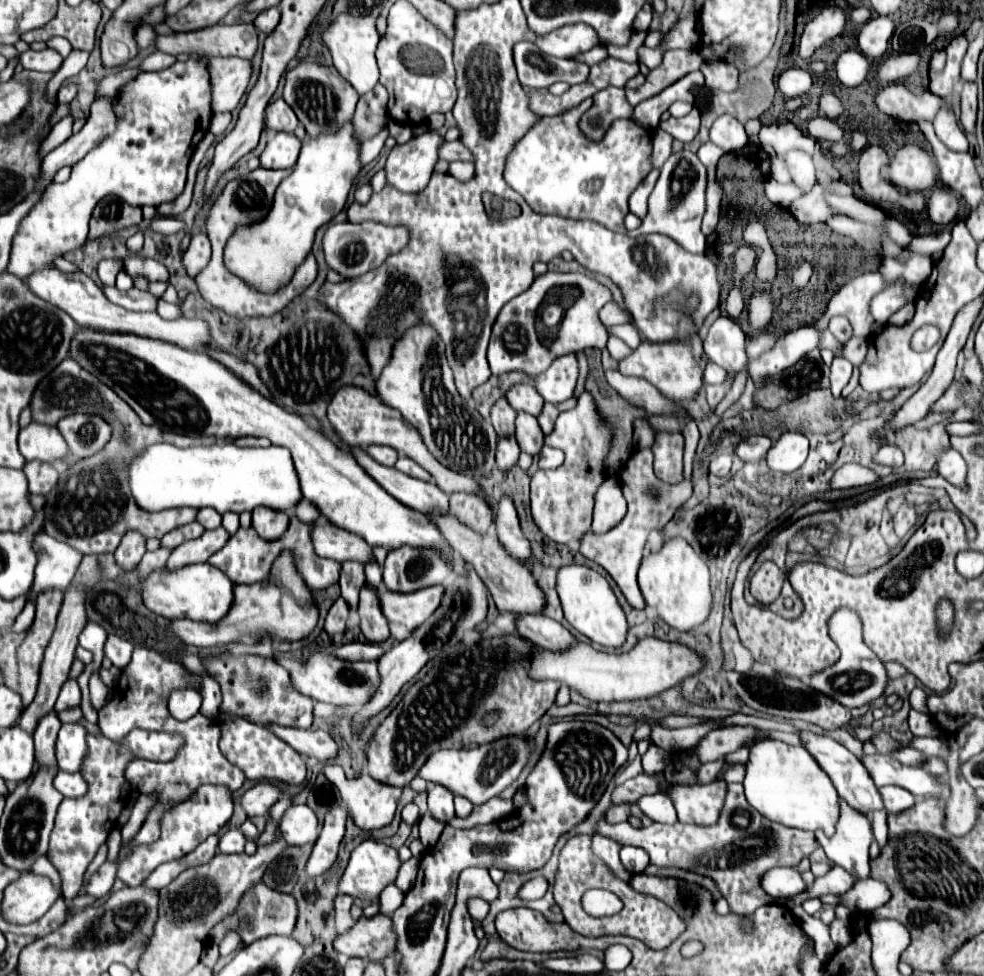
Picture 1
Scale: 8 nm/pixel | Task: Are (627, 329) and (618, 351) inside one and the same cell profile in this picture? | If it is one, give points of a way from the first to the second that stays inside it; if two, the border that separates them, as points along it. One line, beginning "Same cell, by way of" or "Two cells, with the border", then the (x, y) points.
Two cells, with the border (610, 334), (612, 334), (612, 336), (620, 338), (620, 340), (623, 340), (630, 348), (634, 349)

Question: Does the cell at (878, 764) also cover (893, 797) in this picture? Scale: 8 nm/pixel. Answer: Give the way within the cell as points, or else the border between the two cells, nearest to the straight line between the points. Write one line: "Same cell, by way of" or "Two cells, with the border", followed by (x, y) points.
Two cells, with the border (879, 789), (882, 786), (889, 785), (905, 788), (906, 790), (908, 790), (908, 792), (911, 792), (918, 800)

